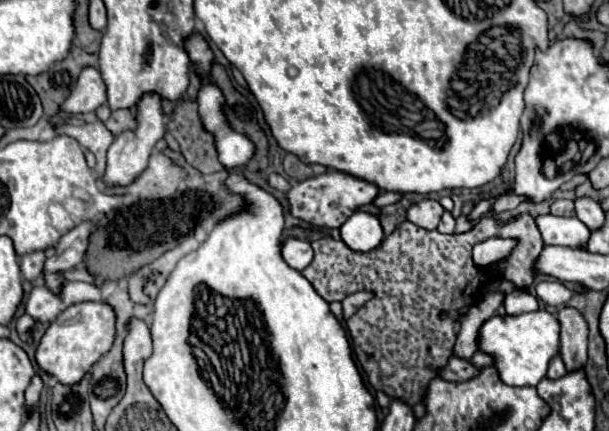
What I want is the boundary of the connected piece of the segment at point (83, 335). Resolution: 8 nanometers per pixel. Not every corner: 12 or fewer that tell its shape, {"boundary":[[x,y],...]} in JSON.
{"boundary":[[107,303],[69,305],[35,359],[61,385],[77,385],[109,351]]}

